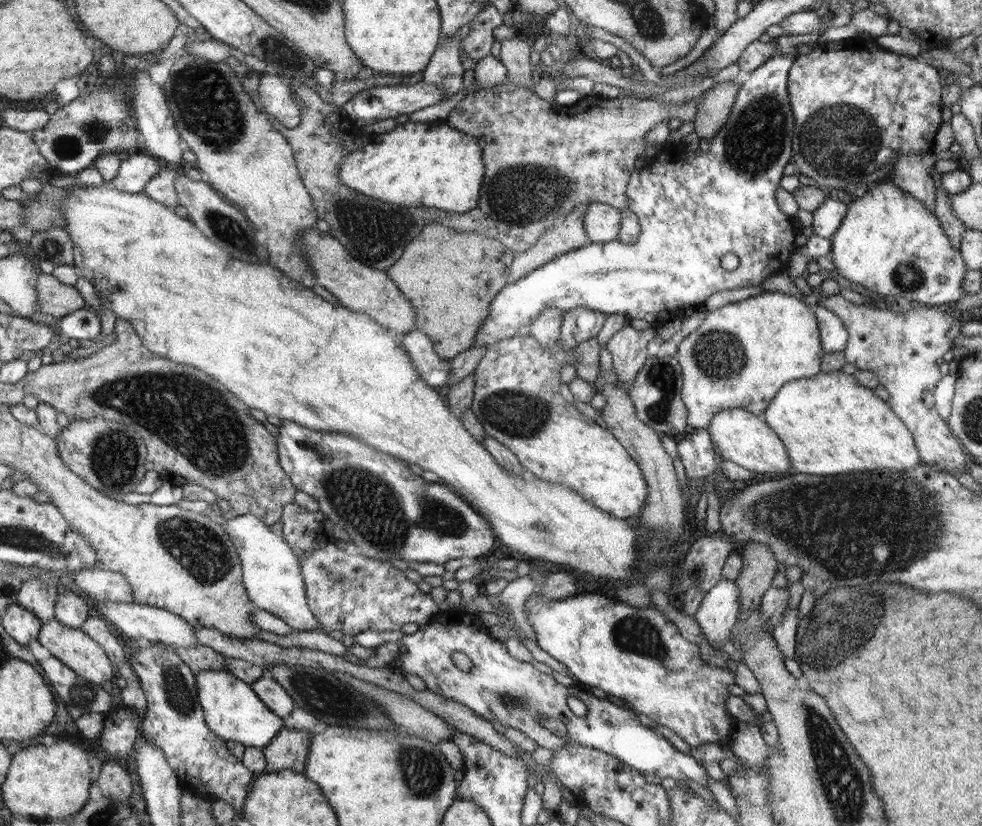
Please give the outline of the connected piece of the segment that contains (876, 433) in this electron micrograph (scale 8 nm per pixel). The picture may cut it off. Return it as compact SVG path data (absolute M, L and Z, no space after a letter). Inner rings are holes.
M844 372L818 373L814 378L806 378L806 380L798 380L798 382L790 382L790 386L786 386L786 390L782 390L782 394L778 394L778 398L774 398L774 402L768 410L761 416L774 429L778 438L782 442L786 442L785 447L790 452L790 462L794 462L792 472L804 472L804 474L846 474L846 472L872 472L872 470L904 470L904 468L914 468L921 463L920 454L916 447L916 439L913 437L912 431L907 427L897 414L889 407L889 404L874 395L874 392L853 377L852 374Z

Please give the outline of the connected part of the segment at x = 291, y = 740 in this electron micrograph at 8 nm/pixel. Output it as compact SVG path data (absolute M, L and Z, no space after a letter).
M282 729L263 753L266 759L264 772L296 770L303 772L309 754L311 733L301 729Z

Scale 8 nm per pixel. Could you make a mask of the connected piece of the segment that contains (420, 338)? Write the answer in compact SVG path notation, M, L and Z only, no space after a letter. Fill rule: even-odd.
M414 329L402 337L402 347L406 348L406 353L413 360L414 369L416 369L419 376L422 375L421 378L428 386L438 386L439 388L445 386L450 379L451 360L441 358L437 354L437 351L434 350L434 342L428 335Z

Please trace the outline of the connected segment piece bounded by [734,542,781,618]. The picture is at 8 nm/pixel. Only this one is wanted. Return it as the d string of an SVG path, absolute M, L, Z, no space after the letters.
M757 542L740 550L743 562L742 570L734 580L740 599L739 618L759 608L764 593L773 586L773 578L781 567L776 562L773 552Z

